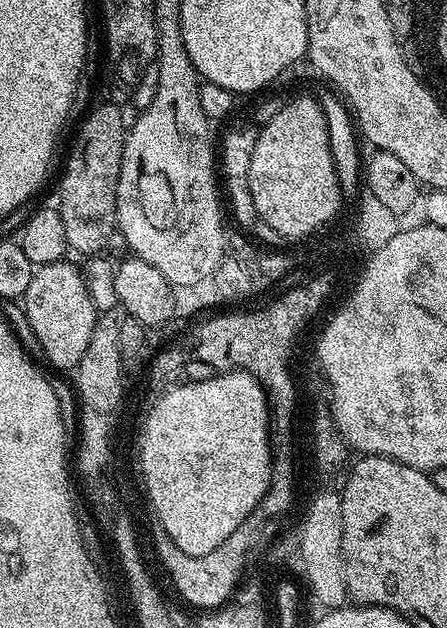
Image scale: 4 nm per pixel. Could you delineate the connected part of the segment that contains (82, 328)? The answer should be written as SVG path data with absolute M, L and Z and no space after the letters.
M70 260L38 267L33 280L29 280L29 288L25 288L21 305L29 320L29 328L33 328L33 336L37 336L37 344L41 344L42 357L48 358L59 370L74 371L75 367L79 365L81 356L85 356L85 348L89 345L89 336L93 336L97 317L95 304L90 298L89 288L86 286L82 269L78 265L74 266Z

